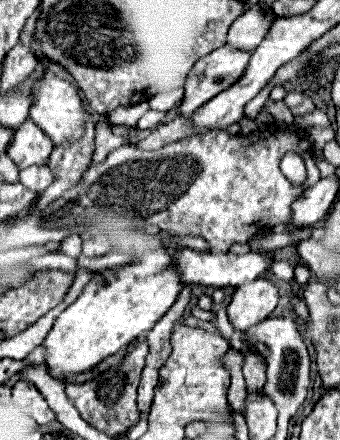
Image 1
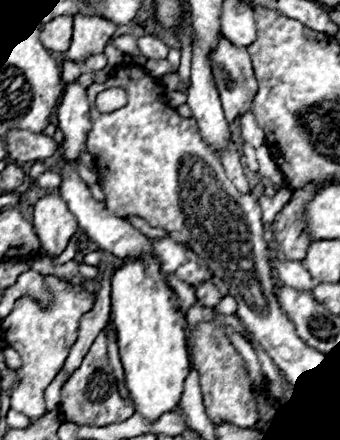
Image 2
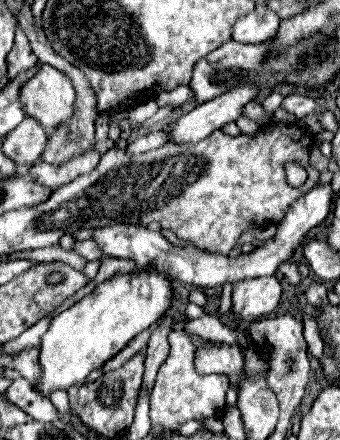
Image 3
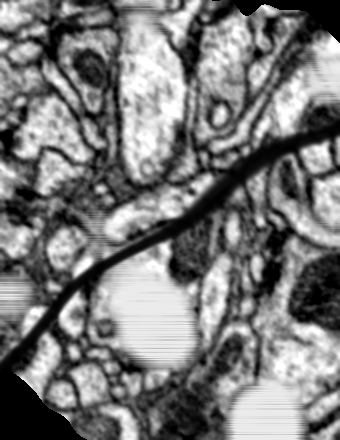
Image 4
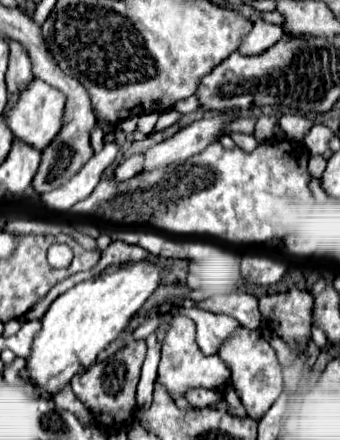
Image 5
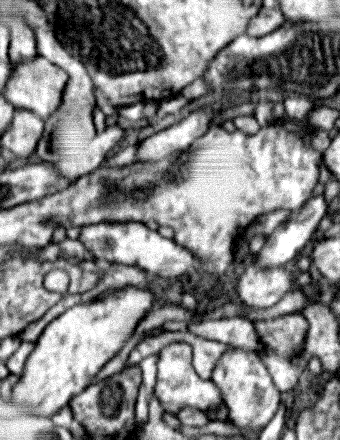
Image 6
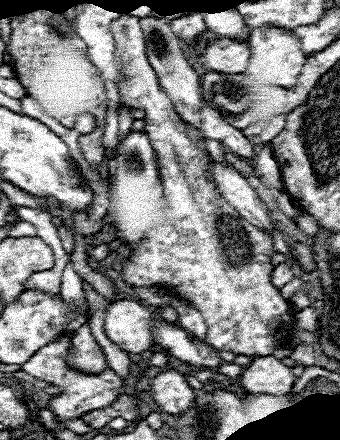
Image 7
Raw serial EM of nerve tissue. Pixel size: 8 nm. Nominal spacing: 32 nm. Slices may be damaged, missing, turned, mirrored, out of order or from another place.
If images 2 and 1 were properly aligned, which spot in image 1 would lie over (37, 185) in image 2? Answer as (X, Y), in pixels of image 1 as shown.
(291, 283)

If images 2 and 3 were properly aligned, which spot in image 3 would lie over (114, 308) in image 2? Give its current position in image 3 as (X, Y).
(151, 322)

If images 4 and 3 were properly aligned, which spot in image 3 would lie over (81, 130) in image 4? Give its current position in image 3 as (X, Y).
(162, 362)

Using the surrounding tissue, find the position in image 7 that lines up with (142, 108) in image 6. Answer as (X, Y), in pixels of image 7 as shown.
(273, 169)

